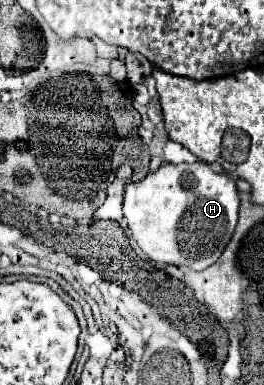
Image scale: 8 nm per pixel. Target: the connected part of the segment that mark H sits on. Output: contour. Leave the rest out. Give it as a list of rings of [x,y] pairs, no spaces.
[[[164,162],[156,172],[148,174],[144,180],[130,182],[124,194],[124,218],[130,236],[136,240],[136,244],[144,246],[146,254],[158,254],[158,258],[164,258],[164,264],[186,266],[192,270],[204,270],[218,260],[236,228],[238,206],[240,196],[236,184],[224,172],[214,172],[212,166],[206,162],[178,166]]]

